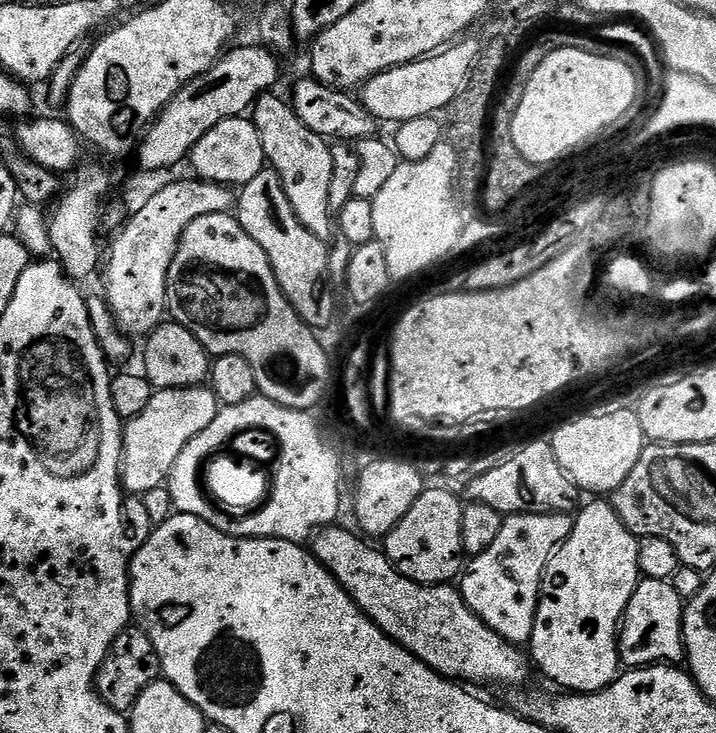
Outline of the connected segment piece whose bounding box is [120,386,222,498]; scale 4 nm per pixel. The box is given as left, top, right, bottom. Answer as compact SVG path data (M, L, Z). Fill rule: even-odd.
M208 386L161 388L153 391L146 410L142 410L138 418L124 424L124 453L120 459L120 483L125 493L136 498L144 498L147 497L147 492L152 492L155 488L163 489L168 483L169 474L174 470L174 462L178 462L178 454L182 454L182 450L186 450L188 443L198 438L198 434L202 434L202 430L206 430L210 422L214 422L221 407L211 387Z

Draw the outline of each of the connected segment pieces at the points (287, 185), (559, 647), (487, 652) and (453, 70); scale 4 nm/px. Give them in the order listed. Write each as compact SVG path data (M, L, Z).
M276 94L257 98L250 109L250 118L262 138L262 150L267 167L278 174L282 190L302 226L314 238L328 242L334 236L334 214L330 210L330 184L334 177L332 148L325 137L314 134L310 126L298 118L287 99L279 100Z
M596 498L593 504L588 504L579 509L575 513L572 521L572 529L570 534L556 549L556 553L550 558L550 562L544 571L544 577L540 583L540 601L538 602L538 610L536 611L536 621L534 622L534 630L532 631L532 638L530 641L530 660L533 665L536 664L557 684L557 689L567 690L572 694L587 694L590 692L597 692L606 686L614 683L617 676L622 671L620 663L620 646L618 637L620 634L620 622L624 619L624 611L630 602L630 598L634 594L634 590L640 585L642 579L640 574L640 567L638 566L638 546L640 541L631 530L627 528L622 522L622 518L618 518L618 514L612 509L611 503L604 498Z
M329 526L316 533L310 551L391 640L399 642L439 676L469 685L527 685L524 683L528 680L529 657L525 653L523 656L517 645L490 630L478 614L468 609L464 597L451 583L414 582L397 570L379 547L371 548L367 543L371 544L363 535Z
M460 38L451 46L422 60L411 60L378 75L370 77L359 89L360 105L377 120L403 122L410 118L436 116L443 113L445 106L454 102L458 94L468 84L476 59L480 57L481 41Z

